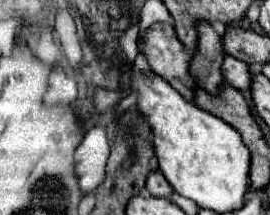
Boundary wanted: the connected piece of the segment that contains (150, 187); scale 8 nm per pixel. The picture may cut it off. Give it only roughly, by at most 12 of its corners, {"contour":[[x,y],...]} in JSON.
{"contour":[[149,172],[145,190],[169,198],[171,184],[161,172]]}

